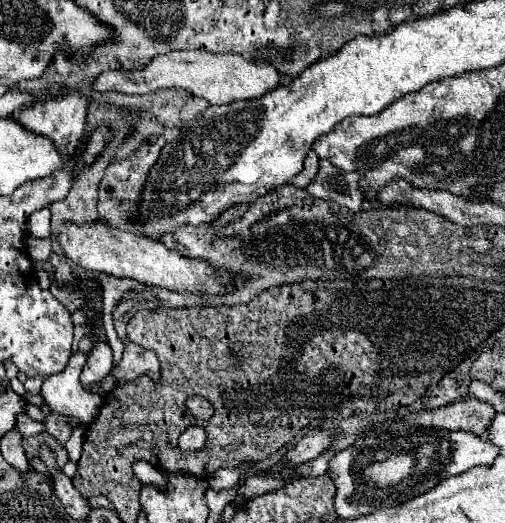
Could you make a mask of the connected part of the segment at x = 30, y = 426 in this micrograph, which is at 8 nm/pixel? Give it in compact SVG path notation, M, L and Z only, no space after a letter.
M25 414L18 415L16 429L22 436L36 436L46 431L44 423L34 421Z

